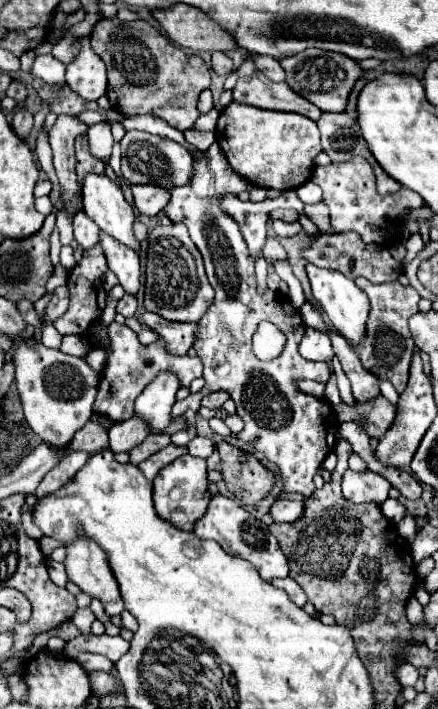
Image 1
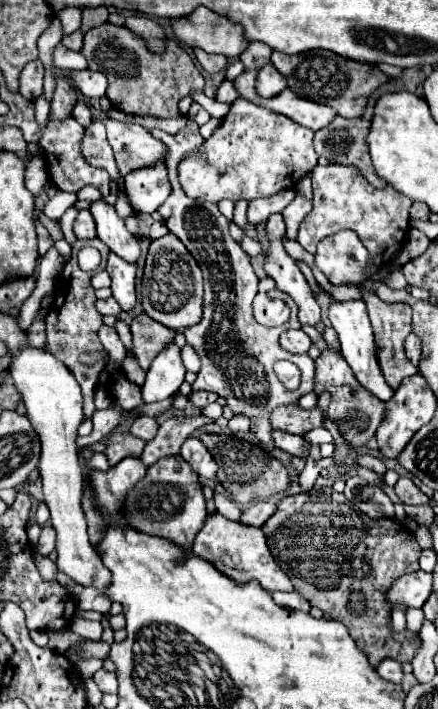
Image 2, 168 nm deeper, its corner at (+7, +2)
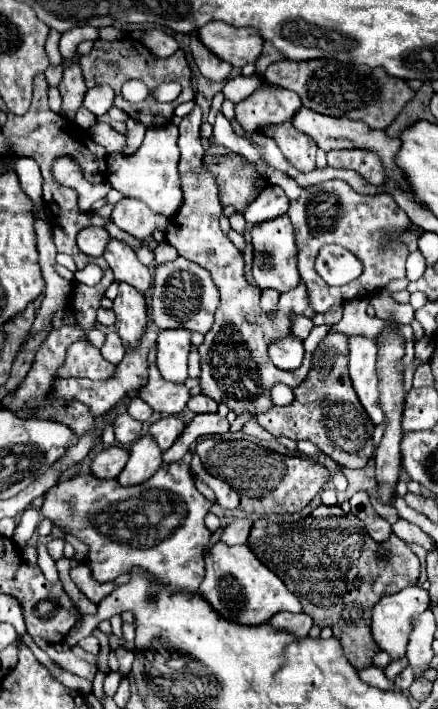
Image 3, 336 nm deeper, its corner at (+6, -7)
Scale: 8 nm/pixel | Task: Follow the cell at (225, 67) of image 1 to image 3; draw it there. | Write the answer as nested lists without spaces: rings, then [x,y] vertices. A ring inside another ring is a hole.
[[[197,32],[191,34],[191,52],[193,52],[193,58],[195,58],[195,64],[199,66],[201,74],[213,82],[223,82],[227,80],[229,72],[231,72],[231,64],[223,62],[221,58],[217,58],[211,50],[207,50],[203,46],[203,42],[199,42],[199,36]]]

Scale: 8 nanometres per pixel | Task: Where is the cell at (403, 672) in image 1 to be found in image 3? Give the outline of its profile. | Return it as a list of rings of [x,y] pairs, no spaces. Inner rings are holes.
[[[369,666],[369,668],[363,668],[363,670],[357,670],[359,678],[365,682],[365,684],[371,684],[375,688],[381,688],[381,690],[393,690],[395,684],[391,680],[385,678],[383,670],[381,668],[375,668],[375,666]]]

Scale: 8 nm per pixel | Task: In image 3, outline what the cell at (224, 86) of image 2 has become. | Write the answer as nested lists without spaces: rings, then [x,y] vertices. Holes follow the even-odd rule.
[[[263,82],[247,100],[235,104],[235,114],[243,130],[257,132],[259,128],[291,122],[301,106],[301,98],[295,92]]]

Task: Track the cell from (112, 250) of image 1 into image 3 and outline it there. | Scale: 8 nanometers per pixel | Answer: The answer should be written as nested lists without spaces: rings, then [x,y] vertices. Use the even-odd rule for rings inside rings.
[[[119,284],[119,294],[113,302],[117,314],[117,334],[123,340],[125,348],[135,348],[147,328],[147,302],[143,294],[131,290],[129,284]]]

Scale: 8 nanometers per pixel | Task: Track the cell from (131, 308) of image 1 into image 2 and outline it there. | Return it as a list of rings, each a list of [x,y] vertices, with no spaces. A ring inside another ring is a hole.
[[[110,297],[106,301],[98,301],[96,307],[98,307],[98,311],[102,315],[120,315],[120,311],[122,311],[120,305],[118,305],[118,301],[114,301],[114,297]]]

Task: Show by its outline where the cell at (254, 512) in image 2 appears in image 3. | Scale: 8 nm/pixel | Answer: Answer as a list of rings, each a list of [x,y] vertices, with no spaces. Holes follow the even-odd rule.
[[[235,518],[231,520],[223,532],[221,532],[221,542],[227,546],[235,546],[235,544],[245,544],[247,536],[251,530],[251,520],[249,518]]]

